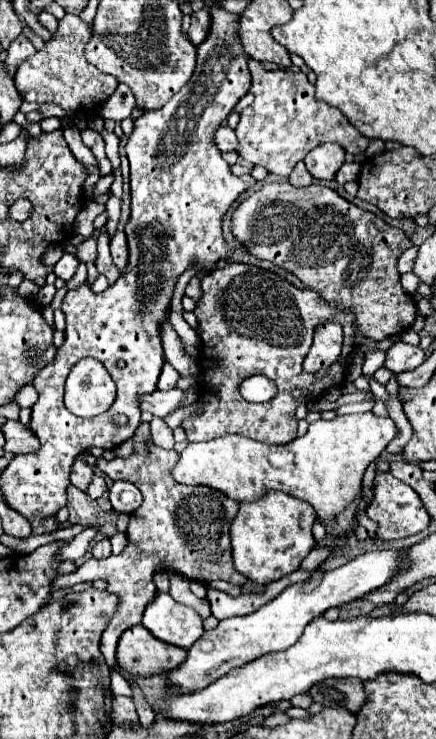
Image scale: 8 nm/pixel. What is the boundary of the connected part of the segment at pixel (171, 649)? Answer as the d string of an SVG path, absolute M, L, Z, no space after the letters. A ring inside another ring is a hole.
M145 626L129 628L117 644L117 664L131 676L141 678L177 668L185 656L187 650L161 642Z

